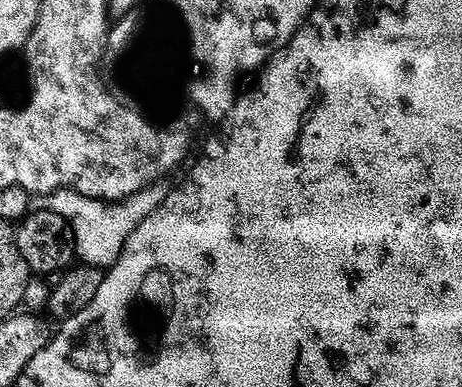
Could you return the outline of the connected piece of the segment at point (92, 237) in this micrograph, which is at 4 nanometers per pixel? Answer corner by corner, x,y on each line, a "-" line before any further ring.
159,180
145,190
127,195
117,202
85,197
75,190
63,188
47,195
32,194
28,201
28,210
51,211
61,216
71,229
76,258
84,266
106,269
119,259
130,233
153,209
159,207
161,201
168,196
170,188
168,180

